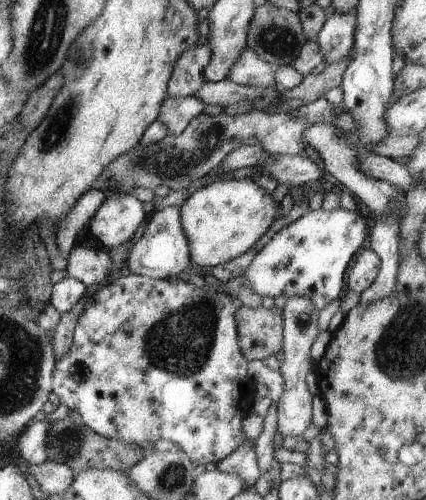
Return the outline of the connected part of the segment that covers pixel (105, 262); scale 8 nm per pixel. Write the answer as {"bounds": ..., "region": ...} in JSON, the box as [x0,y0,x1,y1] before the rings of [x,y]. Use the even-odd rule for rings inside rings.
{"bounds":[66,246,111,286],"region":[[[74,246],[66,256],[66,274],[85,286],[98,285],[110,277],[111,259],[103,250]]]}

